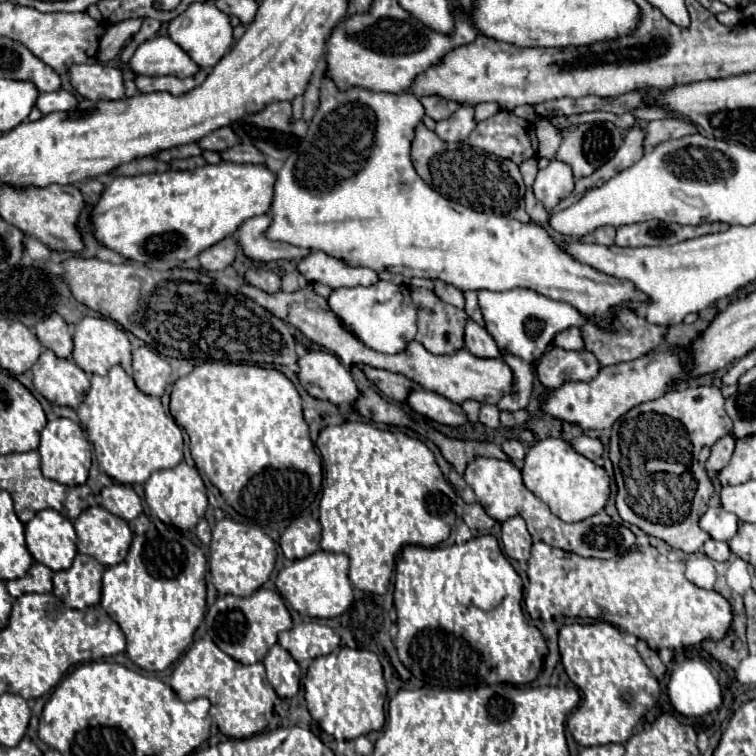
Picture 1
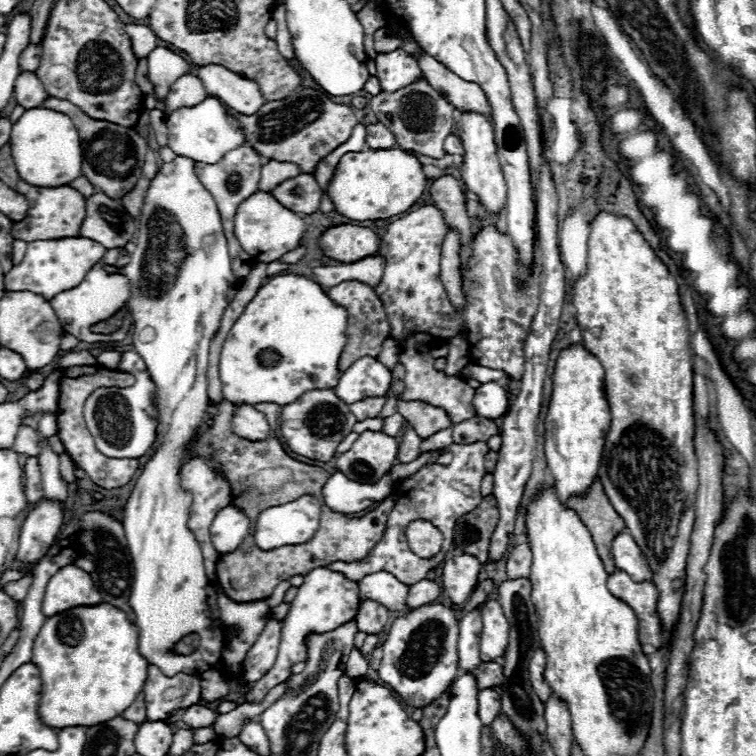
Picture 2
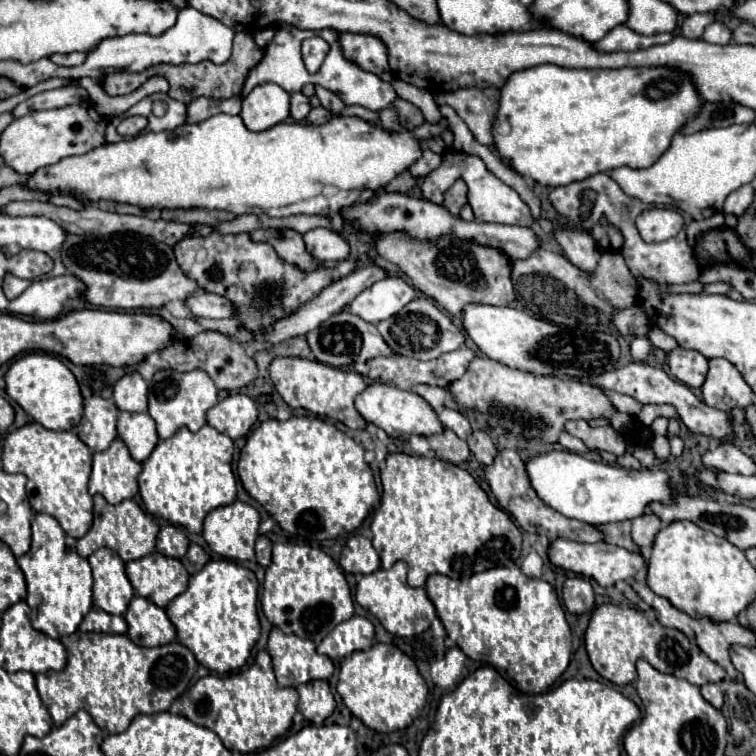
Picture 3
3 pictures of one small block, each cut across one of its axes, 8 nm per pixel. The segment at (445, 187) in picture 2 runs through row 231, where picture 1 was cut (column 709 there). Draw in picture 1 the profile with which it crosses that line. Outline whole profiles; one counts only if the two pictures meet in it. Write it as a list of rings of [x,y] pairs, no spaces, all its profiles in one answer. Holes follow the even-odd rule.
[[[728,434],[728,436],[716,440],[710,450],[712,452],[710,452],[710,458],[706,460],[706,470],[708,472],[720,472],[730,462],[730,456],[734,452],[734,438]]]

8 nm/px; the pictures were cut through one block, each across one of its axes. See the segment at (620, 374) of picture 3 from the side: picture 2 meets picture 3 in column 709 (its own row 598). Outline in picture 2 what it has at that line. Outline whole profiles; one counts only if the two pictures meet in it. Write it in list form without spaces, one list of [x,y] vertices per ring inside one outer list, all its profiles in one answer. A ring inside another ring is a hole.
[[[420,580],[410,586],[408,596],[406,596],[406,606],[408,608],[418,608],[424,604],[434,602],[440,596],[440,586],[430,580]]]

